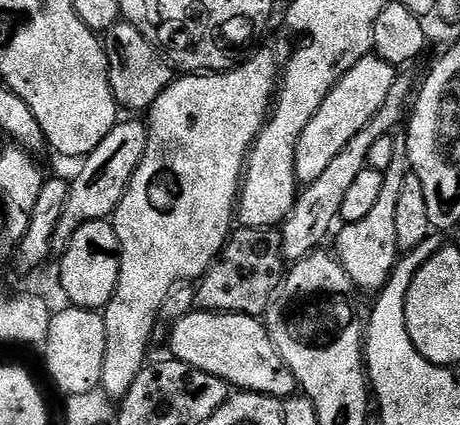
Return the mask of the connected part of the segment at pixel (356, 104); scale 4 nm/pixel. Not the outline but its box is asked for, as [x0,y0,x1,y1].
[295,54,397,186]

